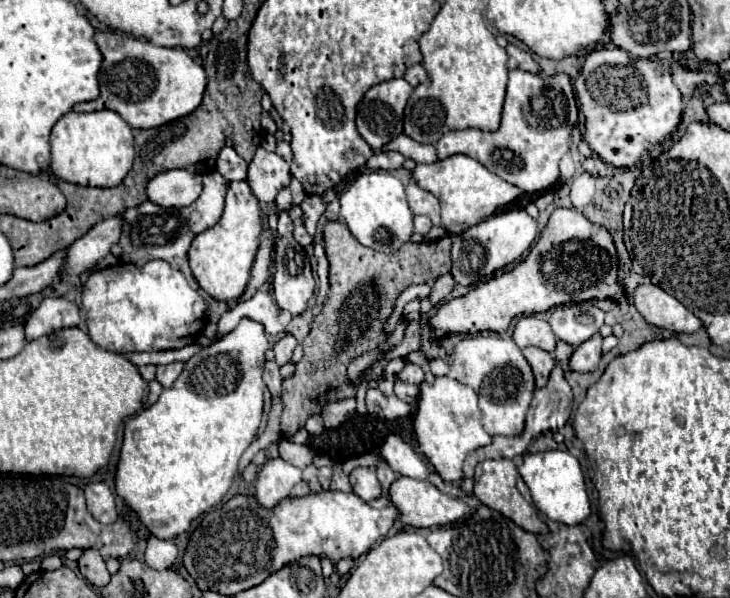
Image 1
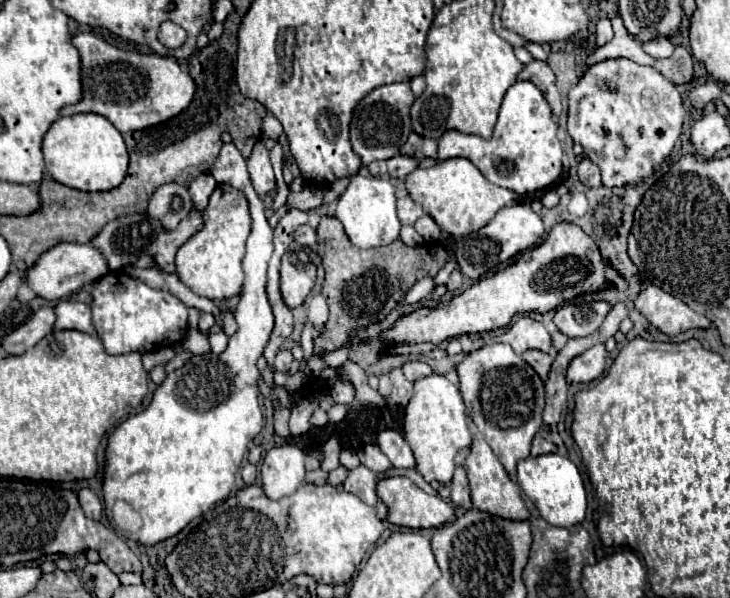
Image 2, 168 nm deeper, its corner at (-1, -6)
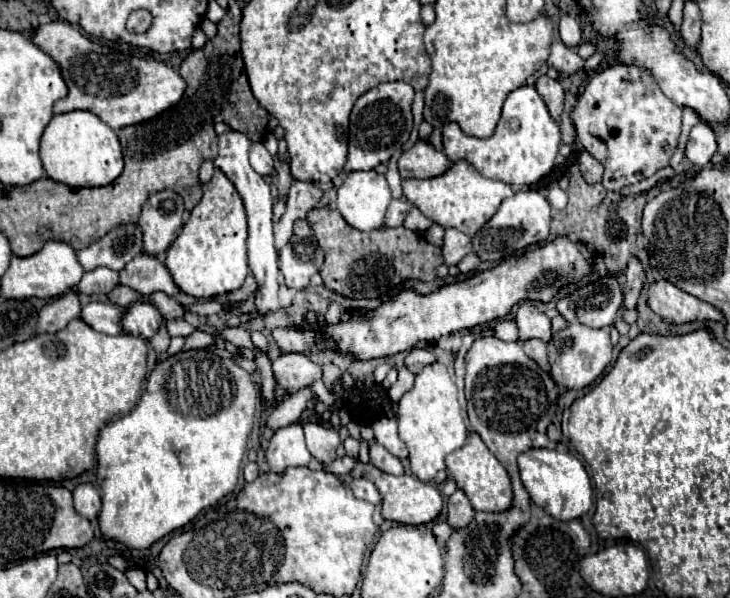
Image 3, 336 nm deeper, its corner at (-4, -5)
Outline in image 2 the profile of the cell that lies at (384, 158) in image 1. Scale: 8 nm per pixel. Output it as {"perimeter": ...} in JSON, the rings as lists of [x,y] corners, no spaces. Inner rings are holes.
{"perimeter":[[[396,155],[392,159],[386,161],[388,167],[388,175],[394,179],[404,179],[408,173],[412,173],[418,167],[418,159],[414,157],[406,157],[406,155]]]}

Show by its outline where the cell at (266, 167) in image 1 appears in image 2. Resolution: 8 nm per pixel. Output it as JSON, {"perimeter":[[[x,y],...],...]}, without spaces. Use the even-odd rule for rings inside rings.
{"perimeter":[[[264,143],[254,145],[252,155],[248,159],[248,173],[250,173],[252,185],[258,191],[258,195],[268,195],[276,189],[274,171],[272,171],[272,165],[268,159],[268,149],[264,147]]]}

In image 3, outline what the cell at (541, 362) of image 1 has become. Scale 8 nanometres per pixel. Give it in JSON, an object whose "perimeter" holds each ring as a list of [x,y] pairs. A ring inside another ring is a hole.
{"perimeter":[[[527,340],[523,342],[523,350],[529,358],[533,358],[545,372],[549,372],[549,360],[547,360],[547,344],[541,340]]]}

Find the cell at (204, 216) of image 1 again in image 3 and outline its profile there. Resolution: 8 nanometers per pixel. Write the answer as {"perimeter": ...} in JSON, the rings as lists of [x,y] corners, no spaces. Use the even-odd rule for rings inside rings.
{"perimeter":[[[139,224],[115,226],[105,238],[77,252],[77,258],[85,270],[107,266],[111,270],[123,270],[135,256],[143,254],[143,234]]]}

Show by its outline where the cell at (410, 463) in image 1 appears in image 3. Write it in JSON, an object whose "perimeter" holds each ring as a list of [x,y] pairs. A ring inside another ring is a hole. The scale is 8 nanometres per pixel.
{"perimeter":[[[381,418],[373,424],[375,430],[375,440],[379,444],[383,444],[395,458],[399,460],[407,460],[409,450],[405,446],[405,442],[401,442],[399,434],[397,434],[397,420],[395,418]]]}

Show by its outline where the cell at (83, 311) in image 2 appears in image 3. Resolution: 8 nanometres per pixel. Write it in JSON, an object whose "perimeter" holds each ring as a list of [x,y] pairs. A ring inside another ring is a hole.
{"perimeter":[[[89,302],[81,308],[79,316],[85,324],[89,324],[93,330],[103,334],[121,334],[119,318],[121,308],[115,304],[103,304],[103,302]]]}

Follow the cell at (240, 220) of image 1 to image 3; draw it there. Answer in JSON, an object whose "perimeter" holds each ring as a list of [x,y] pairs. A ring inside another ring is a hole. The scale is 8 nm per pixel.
{"perimeter":[[[215,170],[211,182],[203,184],[201,202],[191,210],[183,230],[169,246],[165,266],[173,274],[181,292],[195,298],[215,298],[237,290],[249,274],[245,240],[247,218],[243,200],[233,182],[221,170]]]}

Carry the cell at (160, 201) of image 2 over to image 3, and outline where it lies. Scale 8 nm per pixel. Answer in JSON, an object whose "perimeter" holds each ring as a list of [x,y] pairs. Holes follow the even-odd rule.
{"perimeter":[[[161,190],[153,194],[139,216],[145,254],[165,254],[175,240],[177,230],[183,226],[183,216],[185,204],[175,190]]]}

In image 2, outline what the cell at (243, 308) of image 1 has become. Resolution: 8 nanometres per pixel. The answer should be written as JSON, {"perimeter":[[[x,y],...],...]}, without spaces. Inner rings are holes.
{"perimeter":[[[220,331],[220,333],[210,335],[210,345],[212,345],[212,353],[222,353],[222,351],[226,349],[226,345],[228,345],[228,337],[226,337],[226,333]]]}

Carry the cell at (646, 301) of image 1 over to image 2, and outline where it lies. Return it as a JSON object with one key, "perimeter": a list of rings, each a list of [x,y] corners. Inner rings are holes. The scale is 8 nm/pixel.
{"perimeter":[[[650,285],[634,301],[636,309],[662,333],[674,337],[686,329],[706,329],[710,327],[710,319],[692,311],[684,301],[664,293],[660,287]]]}

